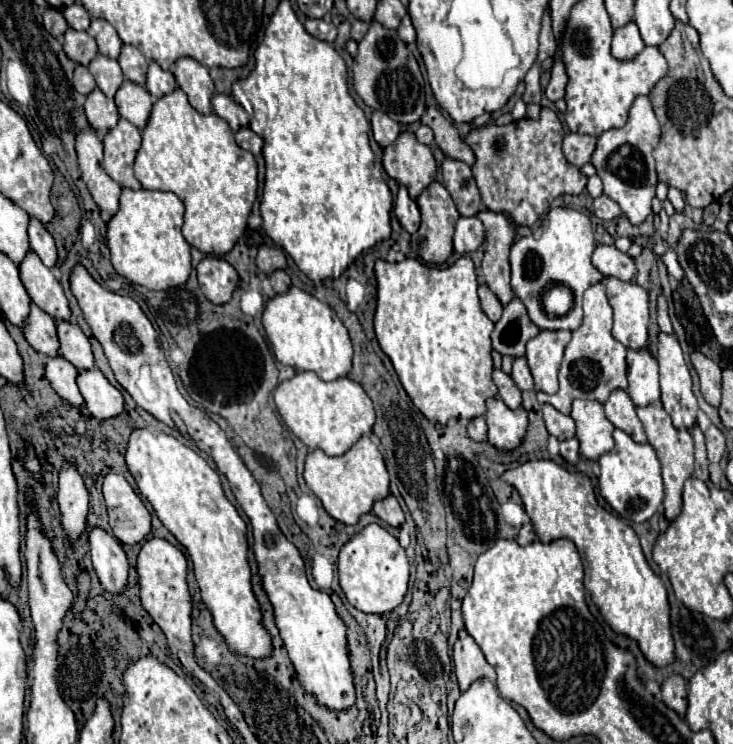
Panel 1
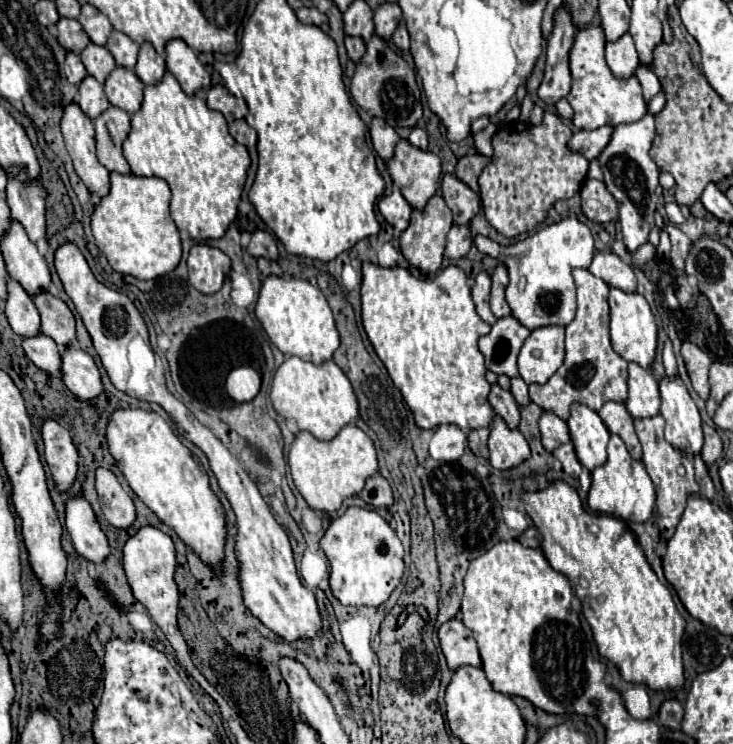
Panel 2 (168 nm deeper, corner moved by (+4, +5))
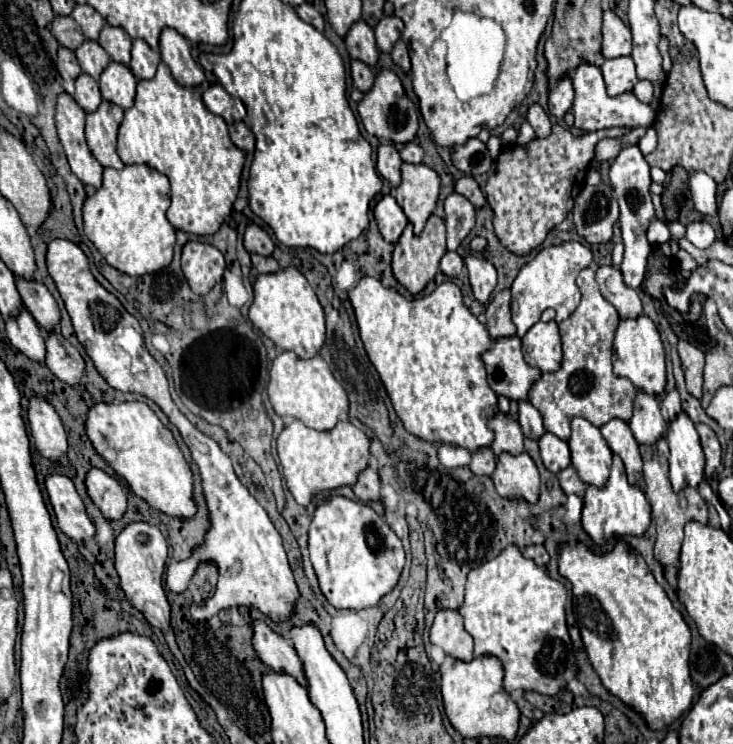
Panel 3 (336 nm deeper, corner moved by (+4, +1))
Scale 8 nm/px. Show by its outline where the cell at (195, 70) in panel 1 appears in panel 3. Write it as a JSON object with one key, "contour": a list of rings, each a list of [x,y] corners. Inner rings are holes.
{"contour":[[[164,29],[160,35],[160,55],[170,67],[174,79],[182,87],[198,87],[204,81],[202,67],[190,55],[190,41],[174,29]]]}

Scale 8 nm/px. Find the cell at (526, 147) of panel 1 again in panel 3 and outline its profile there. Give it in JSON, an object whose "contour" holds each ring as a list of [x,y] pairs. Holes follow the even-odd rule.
{"contour":[[[552,125],[552,133],[544,139],[532,139],[526,145],[506,145],[506,147],[502,147],[502,151],[496,159],[496,173],[486,183],[486,197],[488,197],[488,203],[494,211],[492,223],[494,223],[494,231],[500,239],[500,243],[516,255],[526,255],[532,249],[536,249],[538,245],[542,245],[548,231],[554,229],[558,223],[562,223],[566,219],[566,215],[574,207],[574,201],[576,201],[578,193],[584,189],[586,173],[588,173],[590,161],[594,159],[594,147],[596,147],[598,139],[620,137],[624,133],[628,133],[628,131],[620,129],[620,127],[614,127],[614,129],[606,129],[606,131],[576,135],[562,125]]]}

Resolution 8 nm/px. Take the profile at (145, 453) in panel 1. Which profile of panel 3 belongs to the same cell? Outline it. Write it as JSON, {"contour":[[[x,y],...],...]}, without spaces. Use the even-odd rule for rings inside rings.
{"contour":[[[98,403],[88,411],[86,429],[94,449],[128,481],[134,495],[142,497],[152,509],[176,519],[192,519],[196,515],[192,469],[176,445],[172,431],[146,403]]]}

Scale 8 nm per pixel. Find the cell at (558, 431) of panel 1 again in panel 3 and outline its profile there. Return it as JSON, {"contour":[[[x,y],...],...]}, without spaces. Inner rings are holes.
{"contour":[[[546,431],[538,443],[540,443],[540,455],[544,461],[544,467],[548,471],[556,473],[562,467],[570,465],[570,449],[568,449],[568,443],[564,439]]]}

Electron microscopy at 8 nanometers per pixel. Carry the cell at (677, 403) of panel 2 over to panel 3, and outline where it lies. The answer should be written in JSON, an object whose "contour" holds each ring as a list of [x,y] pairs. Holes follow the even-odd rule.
{"contour":[[[686,411],[668,421],[666,441],[670,447],[670,481],[674,491],[696,487],[704,479],[704,453],[698,431]]]}

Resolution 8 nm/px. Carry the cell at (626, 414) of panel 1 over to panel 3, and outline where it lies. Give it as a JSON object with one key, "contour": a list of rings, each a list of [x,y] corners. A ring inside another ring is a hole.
{"contour":[[[610,419],[606,425],[600,427],[600,431],[602,431],[608,447],[612,449],[612,453],[622,457],[630,483],[644,489],[642,459],[640,459],[640,451],[638,451],[638,441],[634,439],[628,423],[622,419]]]}

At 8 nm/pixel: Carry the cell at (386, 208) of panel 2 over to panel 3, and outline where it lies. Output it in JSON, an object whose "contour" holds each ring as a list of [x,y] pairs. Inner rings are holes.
{"contour":[[[384,195],[376,207],[374,207],[374,219],[378,223],[378,229],[382,237],[390,243],[396,243],[408,225],[408,217],[404,215],[402,207],[396,203],[392,195]]]}

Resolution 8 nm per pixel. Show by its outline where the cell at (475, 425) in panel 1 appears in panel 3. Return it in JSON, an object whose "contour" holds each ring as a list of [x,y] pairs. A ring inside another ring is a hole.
{"contour":[[[480,447],[472,455],[470,469],[474,471],[474,475],[492,475],[494,467],[496,467],[496,457],[494,457],[494,451],[490,447]]]}

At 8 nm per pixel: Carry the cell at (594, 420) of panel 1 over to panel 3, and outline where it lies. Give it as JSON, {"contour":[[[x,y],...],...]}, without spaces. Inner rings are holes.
{"contour":[[[574,417],[568,445],[572,453],[572,465],[578,471],[580,479],[586,485],[594,483],[596,487],[602,487],[610,473],[612,451],[604,441],[600,429],[584,417]]]}

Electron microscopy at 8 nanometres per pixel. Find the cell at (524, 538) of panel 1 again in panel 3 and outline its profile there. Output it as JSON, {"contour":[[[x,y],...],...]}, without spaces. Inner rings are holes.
{"contour":[[[528,545],[526,549],[522,549],[522,555],[528,559],[534,559],[538,565],[548,563],[548,553],[546,553],[544,545]]]}

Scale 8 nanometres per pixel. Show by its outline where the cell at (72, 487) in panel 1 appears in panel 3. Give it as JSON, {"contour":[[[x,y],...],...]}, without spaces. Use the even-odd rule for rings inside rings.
{"contour":[[[32,397],[28,407],[28,421],[36,449],[52,463],[62,463],[62,457],[68,451],[68,439],[54,407],[40,397]]]}

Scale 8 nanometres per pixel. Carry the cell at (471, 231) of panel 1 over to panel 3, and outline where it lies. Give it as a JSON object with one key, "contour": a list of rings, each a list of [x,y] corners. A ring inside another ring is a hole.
{"contour":[[[446,251],[446,255],[440,261],[440,271],[448,277],[458,277],[464,267],[464,259],[458,251]]]}

